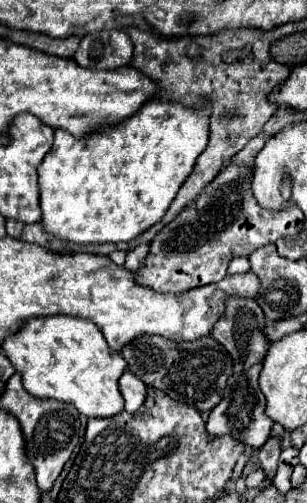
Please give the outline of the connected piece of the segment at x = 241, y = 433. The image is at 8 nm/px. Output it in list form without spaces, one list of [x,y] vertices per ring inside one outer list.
[[[261,363],[229,377],[225,395],[223,395],[221,403],[211,411],[209,421],[207,421],[207,431],[211,435],[231,435],[231,437],[243,441],[245,445],[251,445],[253,449],[259,449],[269,439],[273,421],[265,415],[265,395],[261,393],[261,389],[257,385],[259,371],[261,371]]]

